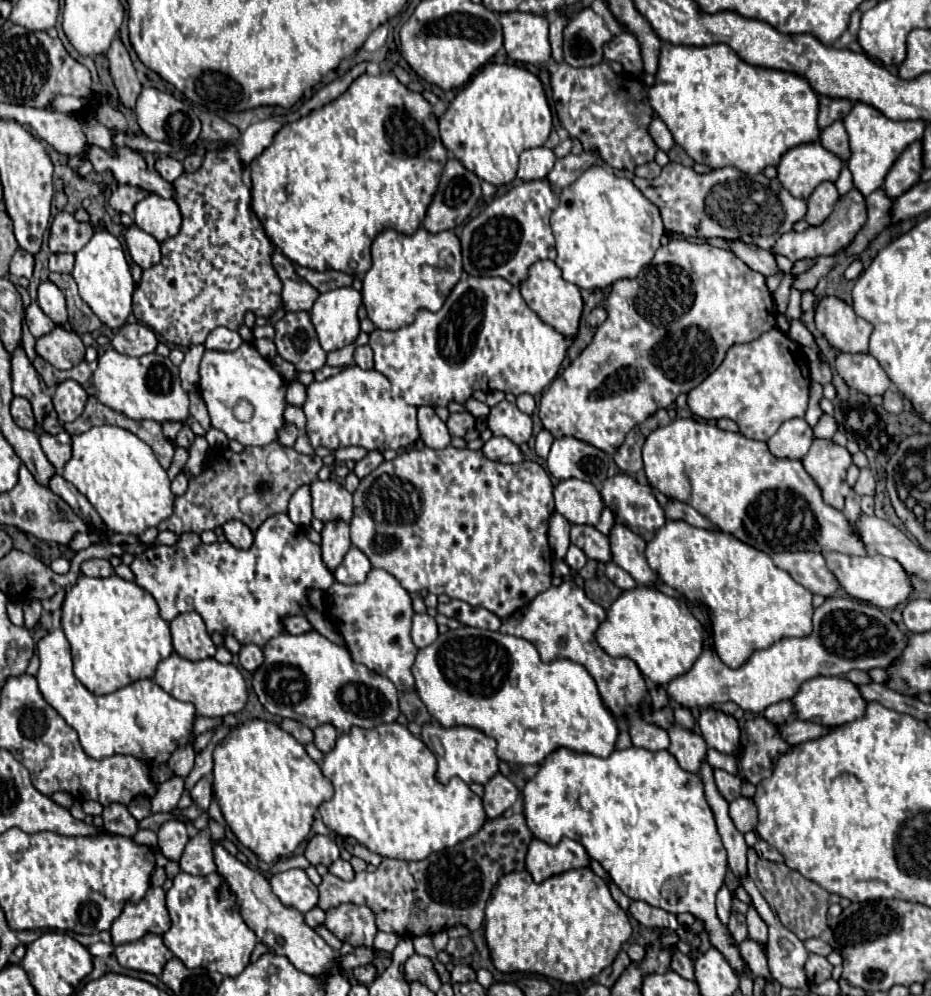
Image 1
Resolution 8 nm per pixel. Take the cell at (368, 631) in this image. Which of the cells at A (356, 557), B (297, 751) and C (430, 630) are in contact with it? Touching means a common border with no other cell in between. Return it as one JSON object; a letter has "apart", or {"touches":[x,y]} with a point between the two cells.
{"A":{"touches":[355,583]},"B":"apart","C":{"touches":[410,633]}}

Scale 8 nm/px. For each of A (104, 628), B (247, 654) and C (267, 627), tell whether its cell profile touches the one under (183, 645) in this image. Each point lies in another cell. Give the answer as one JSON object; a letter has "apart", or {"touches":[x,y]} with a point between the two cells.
{"A":{"touches":[171,637]},"B":"apart","C":{"touches":[198,615]}}

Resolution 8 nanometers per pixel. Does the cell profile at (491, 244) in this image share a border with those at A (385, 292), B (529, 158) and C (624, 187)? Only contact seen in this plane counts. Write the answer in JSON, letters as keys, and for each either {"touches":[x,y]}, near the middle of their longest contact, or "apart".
{"A":{"touches":[461,256]},"B":{"touches":[531,180]},"C":{"touches":[551,227]}}

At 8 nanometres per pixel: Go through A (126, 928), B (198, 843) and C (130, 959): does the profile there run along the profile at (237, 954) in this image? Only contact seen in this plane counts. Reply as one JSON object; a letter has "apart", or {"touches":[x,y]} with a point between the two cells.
{"A":{"touches":[168,914]},"B":{"touches":[197,875]},"C":{"touches":[164,944]}}

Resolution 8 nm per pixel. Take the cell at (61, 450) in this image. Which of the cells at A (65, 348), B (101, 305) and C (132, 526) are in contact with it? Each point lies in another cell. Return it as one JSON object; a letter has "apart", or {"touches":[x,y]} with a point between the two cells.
{"A":"apart","B":"apart","C":{"touches":[71,453]}}

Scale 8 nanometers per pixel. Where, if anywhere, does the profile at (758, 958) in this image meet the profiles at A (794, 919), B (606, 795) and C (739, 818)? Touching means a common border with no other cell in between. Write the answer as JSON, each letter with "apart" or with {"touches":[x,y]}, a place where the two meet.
{"A":"apart","B":{"touches":[742,956]},"C":"apart"}

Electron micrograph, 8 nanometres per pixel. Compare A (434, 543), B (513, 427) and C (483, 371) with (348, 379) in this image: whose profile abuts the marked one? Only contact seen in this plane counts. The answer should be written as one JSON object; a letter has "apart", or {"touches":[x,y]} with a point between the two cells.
{"A":{"touches":[406,448]},"B":"apart","C":{"touches":[391,389]}}

